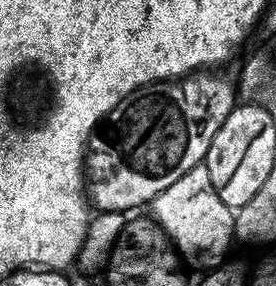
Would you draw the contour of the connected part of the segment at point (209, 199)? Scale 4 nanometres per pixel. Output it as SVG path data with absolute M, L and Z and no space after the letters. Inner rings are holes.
M204 164L184 172L184 176L176 180L176 184L164 188L164 192L160 192L149 203L148 210L151 210L149 213L154 222L165 233L173 249L183 259L186 257L190 262L199 262L206 266L202 268L219 265L227 257L226 249L230 242L235 241L235 211L228 204L224 204L220 196L216 196L216 188L212 188L212 176L208 176L208 168Z

